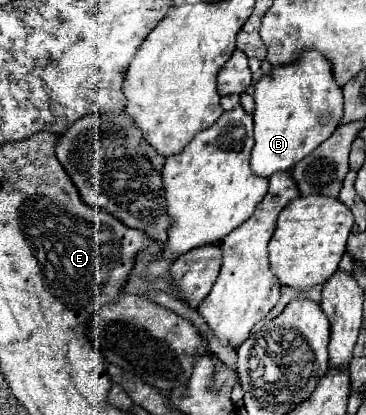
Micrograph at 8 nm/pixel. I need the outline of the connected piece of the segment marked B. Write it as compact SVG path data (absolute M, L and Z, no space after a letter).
M304 52L304 60L300 60L300 64L288 64L284 68L272 70L268 76L262 76L260 82L256 84L254 102L256 102L254 110L256 144L252 148L250 168L256 176L264 178L270 178L276 172L286 172L302 158L312 154L336 130L342 116L342 90L332 80L332 70L328 68L328 62L324 62L320 52Z

